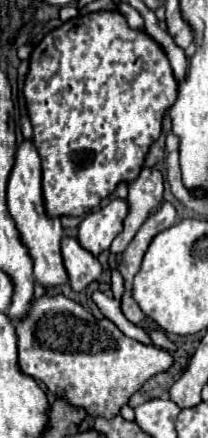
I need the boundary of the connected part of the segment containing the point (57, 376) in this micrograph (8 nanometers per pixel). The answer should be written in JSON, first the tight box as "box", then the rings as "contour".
{"box":[17,295,173,417],"contour":[[[45,295],[33,299],[27,319],[17,325],[19,337],[19,365],[23,373],[35,377],[39,383],[45,383],[57,397],[67,399],[75,407],[83,407],[93,417],[113,417],[119,415],[119,409],[127,405],[129,397],[139,391],[139,387],[157,373],[167,371],[173,365],[173,355],[155,345],[139,343],[123,335],[109,319],[95,319],[91,311],[85,311],[79,303],[57,295]]]}

